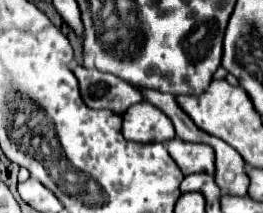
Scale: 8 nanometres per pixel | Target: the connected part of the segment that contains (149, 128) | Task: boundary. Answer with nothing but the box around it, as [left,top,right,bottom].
[122,103,176,143]

